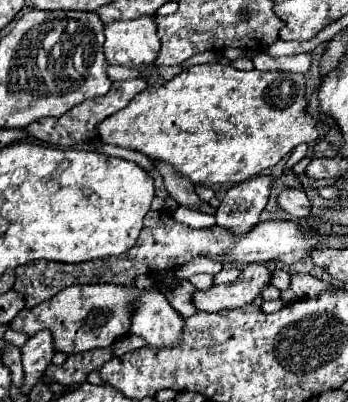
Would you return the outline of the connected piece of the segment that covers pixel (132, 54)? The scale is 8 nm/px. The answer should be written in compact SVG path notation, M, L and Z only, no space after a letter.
M154 16L134 20L114 20L104 26L104 54L110 64L142 66L154 64L160 50L158 26Z

